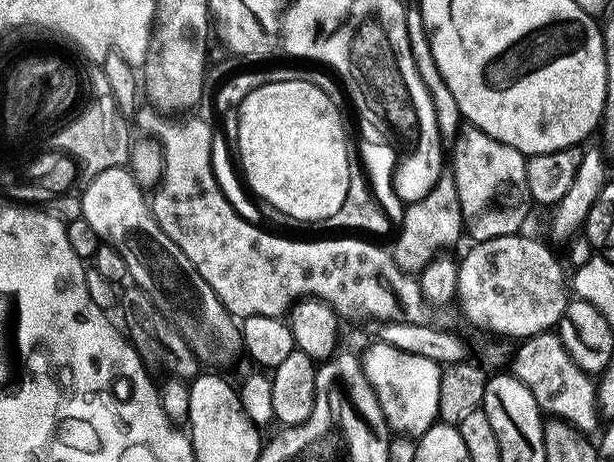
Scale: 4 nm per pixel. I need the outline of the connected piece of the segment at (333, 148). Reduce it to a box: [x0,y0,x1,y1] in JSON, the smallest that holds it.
[235,79,349,225]

